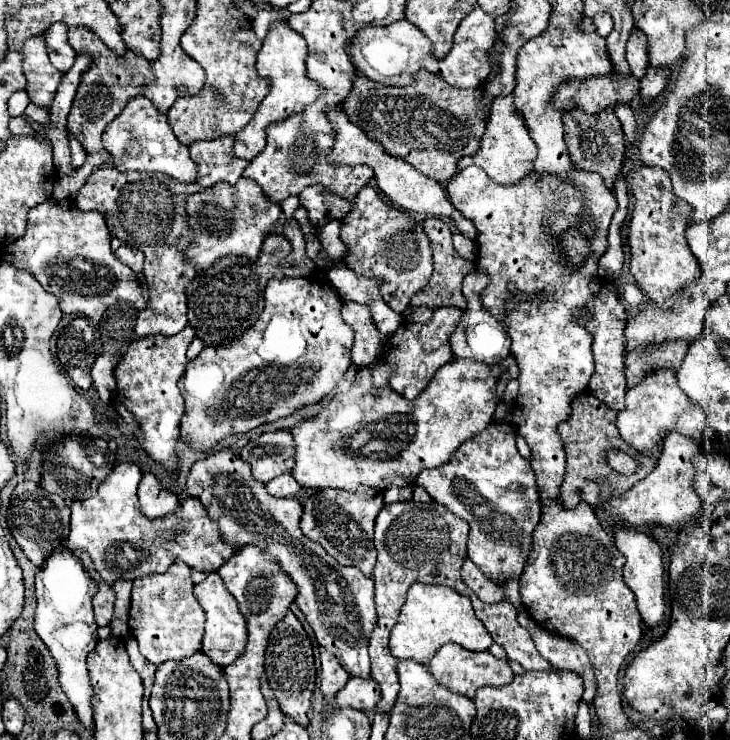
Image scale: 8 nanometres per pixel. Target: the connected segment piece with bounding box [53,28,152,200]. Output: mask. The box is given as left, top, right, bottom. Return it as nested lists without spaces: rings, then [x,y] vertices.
[[[70,28],[68,40],[76,52],[92,54],[94,62],[92,62],[92,68],[82,76],[82,82],[78,86],[76,98],[72,102],[72,110],[68,114],[68,124],[66,124],[68,134],[72,138],[76,138],[82,144],[82,148],[86,150],[86,162],[74,174],[64,175],[55,182],[53,198],[58,198],[58,200],[60,198],[75,198],[78,190],[92,174],[92,170],[100,168],[106,160],[108,160],[108,164],[112,162],[112,156],[104,150],[100,136],[102,136],[106,124],[112,122],[124,110],[128,100],[139,94],[140,87],[152,82],[150,62],[136,56],[132,50],[128,50],[126,56],[116,56],[100,38],[96,38],[94,32],[90,32],[86,28]]]

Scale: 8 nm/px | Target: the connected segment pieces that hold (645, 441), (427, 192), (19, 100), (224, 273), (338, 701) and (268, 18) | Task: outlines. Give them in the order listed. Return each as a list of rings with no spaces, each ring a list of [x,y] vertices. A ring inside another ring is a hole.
[[[660,370],[652,376],[646,376],[646,380],[626,392],[626,408],[618,414],[616,420],[620,436],[634,446],[640,452],[658,454],[656,444],[662,434],[668,434],[672,430],[678,430],[684,436],[694,438],[696,442],[704,440],[704,434],[708,432],[706,412],[700,404],[694,404],[676,384],[676,378],[672,370]]]
[[[330,110],[328,118],[334,126],[336,132],[336,144],[332,148],[332,152],[328,154],[328,160],[332,164],[346,164],[346,166],[356,166],[356,164],[368,164],[374,174],[376,174],[376,182],[378,188],[402,210],[412,210],[412,212],[420,212],[420,214],[436,214],[436,216],[446,216],[450,218],[450,222],[458,228],[460,234],[464,234],[470,240],[476,240],[476,226],[472,226],[472,220],[466,220],[448,200],[446,190],[432,178],[420,174],[418,170],[414,170],[408,162],[402,162],[402,158],[394,158],[390,156],[376,140],[370,140],[368,134],[364,130],[360,130],[356,124],[352,124],[348,120],[348,116],[342,110]]]
[[[26,90],[14,92],[10,96],[10,100],[8,100],[8,112],[10,112],[10,116],[20,116],[26,110],[28,104],[30,104],[30,98],[28,98]]]
[[[268,234],[264,238],[262,252],[256,260],[250,258],[220,258],[212,270],[196,274],[186,286],[188,294],[188,322],[196,330],[196,336],[206,346],[228,344],[236,336],[248,330],[264,308],[264,288],[270,278],[284,278],[280,260],[292,252],[290,242],[282,234]]]
[[[350,678],[348,684],[328,704],[338,708],[352,706],[356,710],[372,710],[376,702],[380,702],[380,686],[376,686],[372,678]]]
[[[260,10],[258,12],[256,20],[252,22],[252,28],[254,28],[254,32],[258,34],[260,40],[266,36],[266,32],[268,32],[272,22],[286,22],[286,18],[280,12],[268,12],[268,10]]]

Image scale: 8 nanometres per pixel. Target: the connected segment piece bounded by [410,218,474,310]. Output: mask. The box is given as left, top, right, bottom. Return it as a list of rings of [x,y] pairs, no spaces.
[[[436,218],[434,230],[436,230],[436,246],[432,246],[432,250],[434,250],[434,274],[428,280],[428,284],[424,286],[424,290],[420,290],[420,296],[412,298],[412,306],[410,308],[428,306],[430,310],[436,310],[436,308],[442,308],[442,306],[456,306],[456,308],[464,310],[466,308],[466,298],[462,294],[462,280],[474,268],[474,262],[464,260],[464,258],[454,254],[452,232],[450,232],[450,226],[446,222]]]

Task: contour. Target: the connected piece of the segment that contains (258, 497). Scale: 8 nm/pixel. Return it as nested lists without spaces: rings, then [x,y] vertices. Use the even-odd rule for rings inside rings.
[[[222,448],[214,454],[206,456],[204,460],[194,462],[192,468],[190,468],[190,474],[188,474],[186,490],[188,490],[190,496],[196,496],[196,498],[202,500],[208,514],[218,522],[218,526],[224,534],[224,540],[228,544],[232,544],[236,548],[256,544],[256,546],[268,550],[272,556],[276,556],[280,560],[282,570],[298,586],[300,594],[296,598],[296,604],[302,610],[302,614],[306,616],[306,622],[312,626],[318,644],[322,648],[330,650],[348,674],[370,674],[368,638],[370,638],[372,630],[376,628],[376,618],[378,618],[376,606],[374,606],[374,582],[372,582],[372,578],[366,578],[360,570],[338,564],[332,556],[328,556],[328,552],[324,548],[320,548],[318,542],[312,542],[310,538],[306,538],[302,534],[300,518],[302,518],[304,508],[302,508],[300,500],[296,500],[296,498],[274,498],[272,494],[268,494],[266,484],[256,482],[256,478],[252,476],[252,468],[248,466],[248,462],[244,462],[230,448]]]

